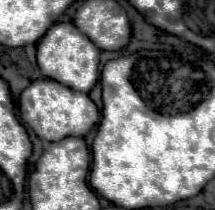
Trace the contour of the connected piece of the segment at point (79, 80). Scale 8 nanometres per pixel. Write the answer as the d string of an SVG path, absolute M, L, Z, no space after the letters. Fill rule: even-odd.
M71 22L53 24L37 42L37 64L45 78L57 80L77 92L90 92L99 81L99 48Z

